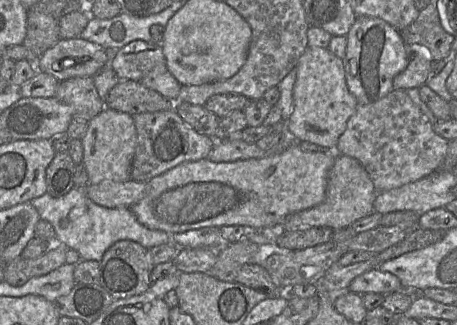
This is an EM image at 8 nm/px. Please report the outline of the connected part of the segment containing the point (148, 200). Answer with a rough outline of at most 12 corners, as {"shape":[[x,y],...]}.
{"shape":[[334,150],[183,162],[130,207],[149,229],[275,228],[322,203]]}

